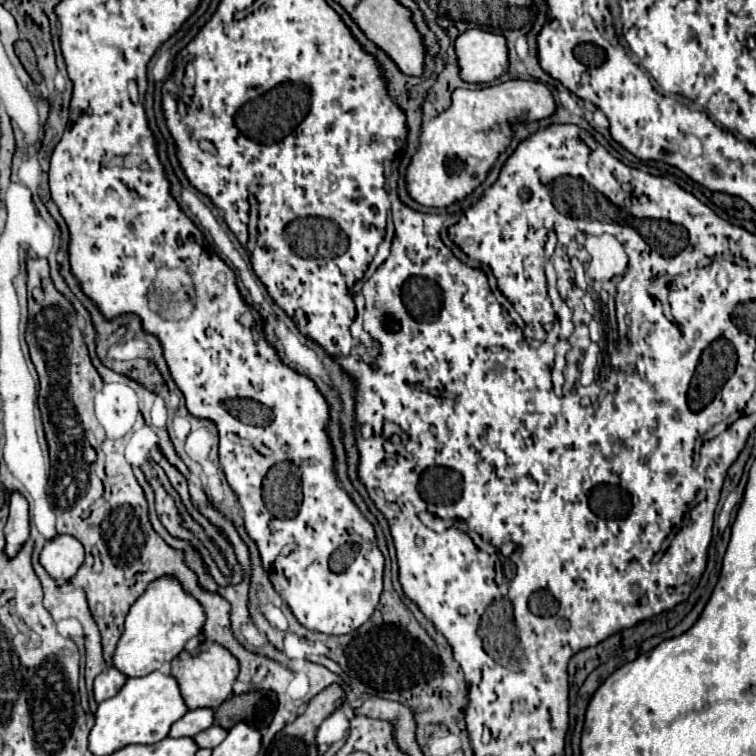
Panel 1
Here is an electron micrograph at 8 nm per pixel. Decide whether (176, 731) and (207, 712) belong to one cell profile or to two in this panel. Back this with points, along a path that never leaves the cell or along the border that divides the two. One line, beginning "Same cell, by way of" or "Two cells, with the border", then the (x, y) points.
Same cell, by way of (193, 728)

